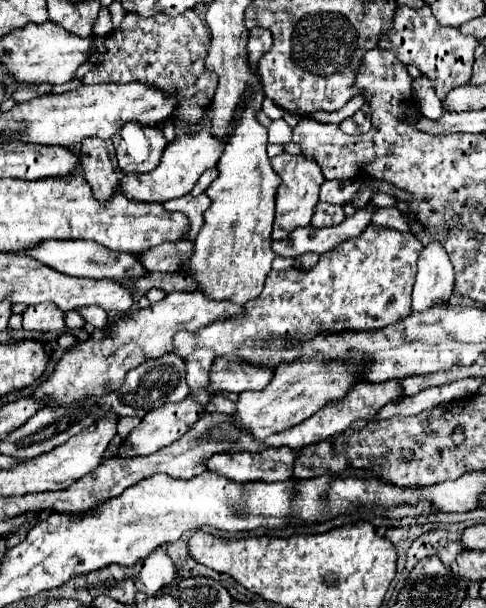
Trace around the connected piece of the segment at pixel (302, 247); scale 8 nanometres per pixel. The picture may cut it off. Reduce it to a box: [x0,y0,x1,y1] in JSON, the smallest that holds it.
[272,207,376,257]

